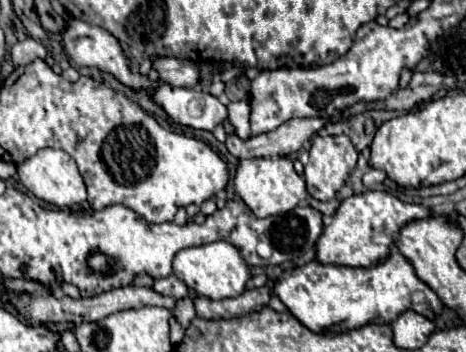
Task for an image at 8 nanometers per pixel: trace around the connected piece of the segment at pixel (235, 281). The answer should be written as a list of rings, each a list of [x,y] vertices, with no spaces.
[[[213,241],[209,245],[199,245],[179,251],[173,259],[173,275],[181,279],[197,295],[215,301],[227,297],[239,297],[245,291],[247,281],[253,277],[251,267],[241,257],[241,253],[237,253],[237,247],[229,245],[227,241]]]

